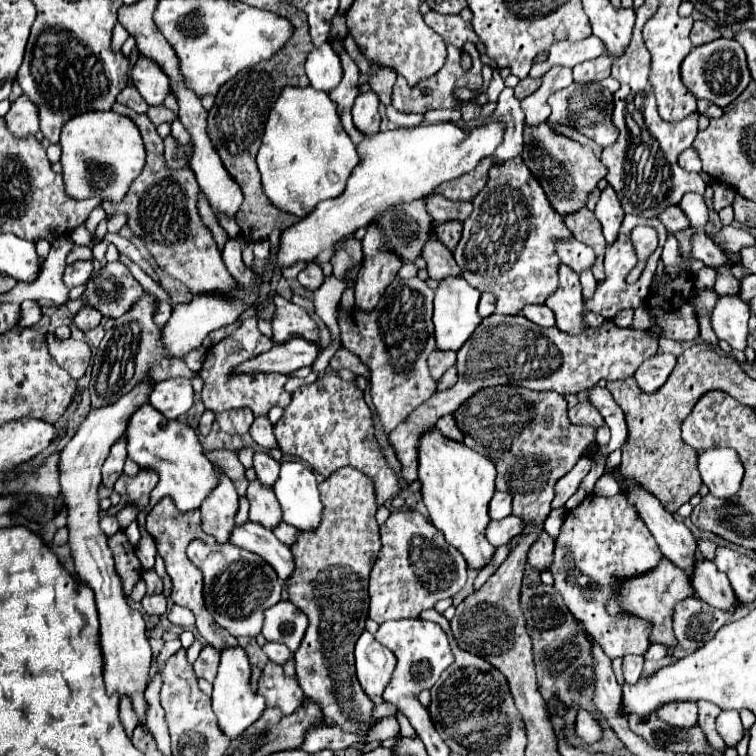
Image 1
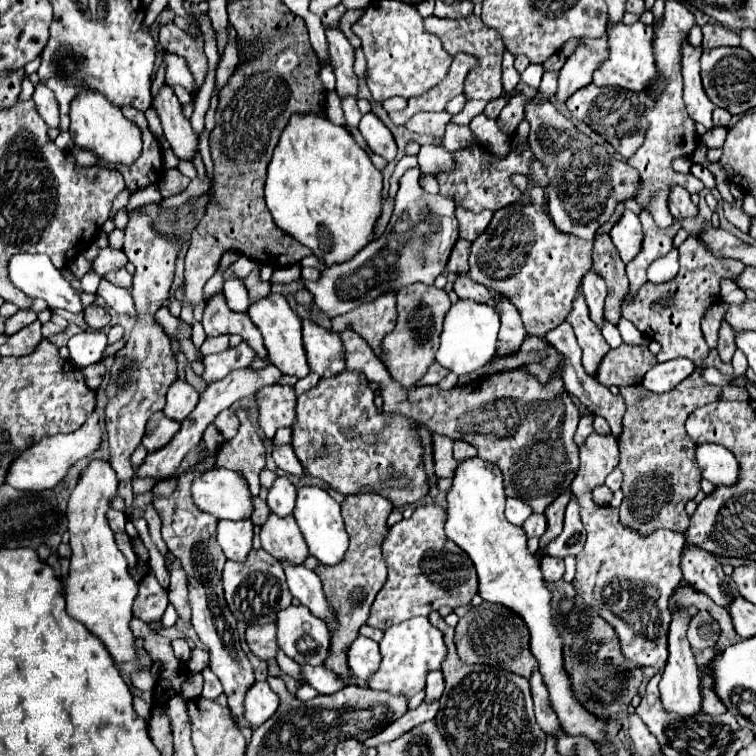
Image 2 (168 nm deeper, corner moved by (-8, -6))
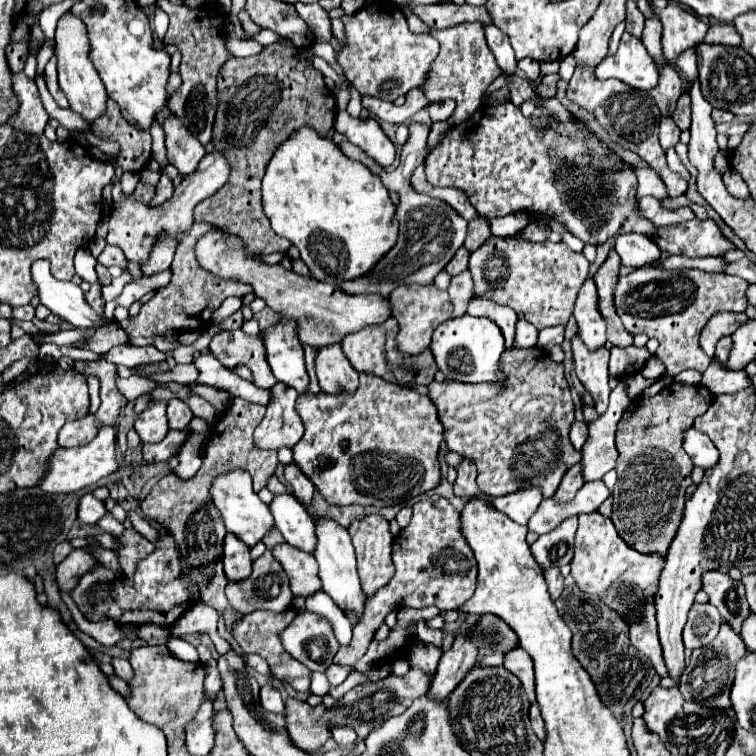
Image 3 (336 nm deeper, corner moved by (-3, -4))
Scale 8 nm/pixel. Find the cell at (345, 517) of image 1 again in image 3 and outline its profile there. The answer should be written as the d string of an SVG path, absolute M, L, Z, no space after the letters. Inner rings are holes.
M365 516L349 526L349 534L357 552L361 586L367 596L373 596L395 574L391 560L393 538L389 532L389 522L383 516Z

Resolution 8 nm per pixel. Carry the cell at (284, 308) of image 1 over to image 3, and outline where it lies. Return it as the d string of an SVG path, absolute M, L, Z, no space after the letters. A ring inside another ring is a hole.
M341 344L319 348L315 368L317 368L319 386L323 392L355 394L355 390L359 386L359 374L357 374L357 370L353 370L349 360L345 358Z

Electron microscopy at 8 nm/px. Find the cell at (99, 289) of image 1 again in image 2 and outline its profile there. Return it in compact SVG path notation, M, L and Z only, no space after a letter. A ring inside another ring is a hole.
M120 268L120 270L116 270L116 272L110 272L110 274L106 274L106 278L108 278L114 286L120 286L120 288L126 288L126 290L132 288L132 276L126 272L126 268Z

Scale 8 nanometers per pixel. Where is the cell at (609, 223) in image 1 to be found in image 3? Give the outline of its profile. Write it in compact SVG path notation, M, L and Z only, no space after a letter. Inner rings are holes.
M621 234L615 238L615 250L621 258L623 266L629 268L641 268L645 264L651 264L659 260L661 250L653 246L653 242L643 234Z

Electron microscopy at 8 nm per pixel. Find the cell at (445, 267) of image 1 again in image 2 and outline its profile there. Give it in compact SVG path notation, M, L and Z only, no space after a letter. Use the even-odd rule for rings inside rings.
M456 274L454 280L454 292L458 294L458 298L462 300L476 300L476 302L484 302L488 306L494 306L490 290L478 282L474 282L468 274Z

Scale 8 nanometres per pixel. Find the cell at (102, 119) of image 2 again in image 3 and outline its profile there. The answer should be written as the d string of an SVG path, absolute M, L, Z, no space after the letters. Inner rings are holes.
M65 12L55 30L55 56L57 56L57 74L59 74L59 86L65 92L65 96L71 102L71 110L81 114L85 120L93 122L97 116L105 112L107 92L105 86L89 58L89 38L85 34L85 24L69 12Z

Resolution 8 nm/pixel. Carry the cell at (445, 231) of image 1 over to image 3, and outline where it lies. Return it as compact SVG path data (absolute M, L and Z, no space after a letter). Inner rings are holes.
M459 248L457 254L455 254L455 258L447 264L445 270L447 270L451 276L457 276L457 274L461 274L463 270L467 270L467 262L469 262L469 252L467 252L465 248Z

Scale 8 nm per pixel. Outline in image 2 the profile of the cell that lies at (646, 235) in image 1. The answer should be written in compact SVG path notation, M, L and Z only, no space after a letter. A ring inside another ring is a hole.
M688 236L680 252L680 272L674 280L664 284L646 282L638 296L624 308L624 318L628 318L642 334L660 342L662 350L658 352L658 362L666 362L678 356L700 360L706 358L708 346L702 344L700 320L704 310L720 298L720 278L734 278L740 274L744 264L740 260L730 260L714 256L700 236Z

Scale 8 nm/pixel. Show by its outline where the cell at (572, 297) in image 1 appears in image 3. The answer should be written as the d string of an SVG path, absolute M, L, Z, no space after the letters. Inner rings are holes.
M573 336L571 348L573 348L573 360L575 360L575 374L585 386L585 390L591 394L597 414L603 414L609 406L609 394L611 394L609 370L607 370L609 350L601 348L591 352L587 350L587 346L581 344L579 336Z

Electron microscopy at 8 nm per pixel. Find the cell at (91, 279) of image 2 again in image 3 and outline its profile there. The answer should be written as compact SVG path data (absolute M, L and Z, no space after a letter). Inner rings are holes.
M83 246L83 248L77 250L77 254L75 254L75 272L77 272L85 282L89 282L89 284L97 282L95 264L97 264L97 260L91 256L91 252L89 252L87 246Z

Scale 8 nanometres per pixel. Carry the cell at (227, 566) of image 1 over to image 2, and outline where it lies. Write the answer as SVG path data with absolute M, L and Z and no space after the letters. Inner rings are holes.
M252 550L250 556L242 564L226 560L224 572L222 572L222 584L224 584L224 596L230 612L238 622L250 624L270 624L276 622L276 614L290 606L292 594L286 584L284 570L278 560L274 560L266 550Z

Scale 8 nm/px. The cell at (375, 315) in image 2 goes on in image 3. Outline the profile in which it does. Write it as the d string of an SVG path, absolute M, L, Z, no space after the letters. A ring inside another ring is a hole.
M389 318L381 326L367 326L367 328L359 330L357 334L349 334L341 342L343 352L357 372L375 374L387 382L401 384L405 388L429 386L429 382L433 382L433 376L437 372L437 364L435 364L431 350L427 348L421 354L401 354L397 350L397 330L399 330L399 324L393 318Z

